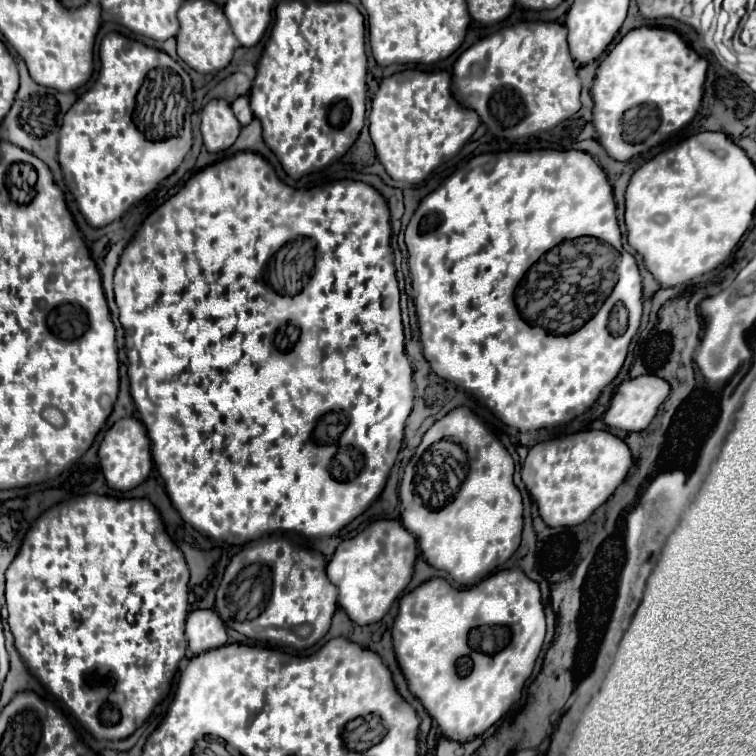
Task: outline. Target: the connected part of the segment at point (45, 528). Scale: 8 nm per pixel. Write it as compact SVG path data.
M84 495L82 501L58 503L46 513L42 513L30 531L24 537L20 553L12 561L6 573L6 607L8 607L8 625L14 635L14 645L30 669L34 677L38 677L56 697L64 701L64 705L76 715L76 719L96 737L96 739L126 739L130 737L154 711L154 707L164 699L170 691L170 681L178 671L178 663L186 653L186 635L184 621L188 617L188 567L180 549L172 543L166 533L166 527L154 509L154 505L146 499L114 499L100 495Z

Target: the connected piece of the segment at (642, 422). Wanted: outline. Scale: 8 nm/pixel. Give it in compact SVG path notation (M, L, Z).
M642 375L622 383L612 397L604 423L622 431L644 431L670 393L670 385L656 375Z

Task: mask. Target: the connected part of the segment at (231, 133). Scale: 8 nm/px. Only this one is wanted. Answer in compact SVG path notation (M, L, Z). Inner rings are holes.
M224 99L210 101L200 113L200 131L210 153L226 151L238 139L242 125L234 117L230 103Z

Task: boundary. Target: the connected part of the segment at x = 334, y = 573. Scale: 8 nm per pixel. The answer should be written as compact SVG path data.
M378 521L356 537L342 541L326 566L326 575L338 587L338 605L356 625L378 623L412 579L418 557L416 539L398 521Z

